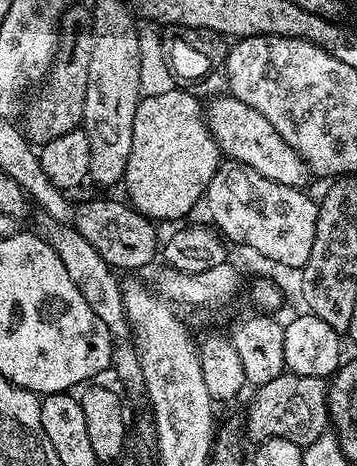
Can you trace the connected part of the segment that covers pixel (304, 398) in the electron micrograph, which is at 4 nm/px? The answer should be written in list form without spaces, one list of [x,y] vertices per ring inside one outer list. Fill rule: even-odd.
[[[282,373],[271,382],[259,385],[247,410],[244,432],[255,443],[262,443],[268,438],[286,438],[300,445],[311,444],[322,436],[329,423],[327,410],[327,381],[323,377]]]

